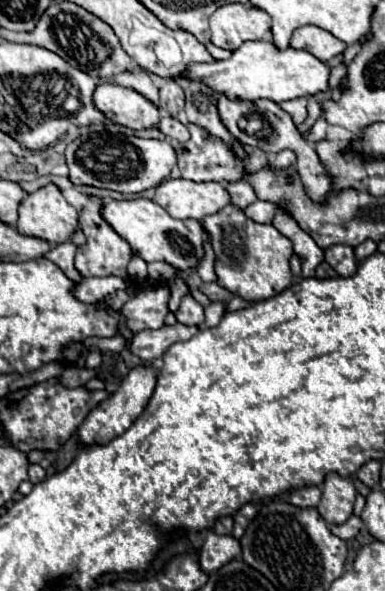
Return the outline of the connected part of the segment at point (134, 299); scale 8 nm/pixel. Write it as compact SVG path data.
M161 282L149 290L137 292L137 286L131 286L131 300L121 308L121 314L127 318L127 326L133 332L141 332L145 328L161 328L165 322L165 314L169 312L169 288Z

